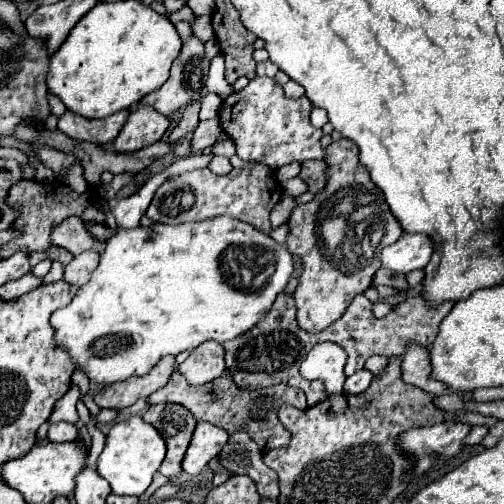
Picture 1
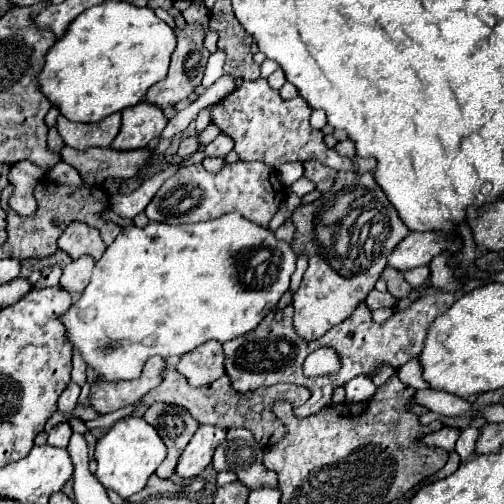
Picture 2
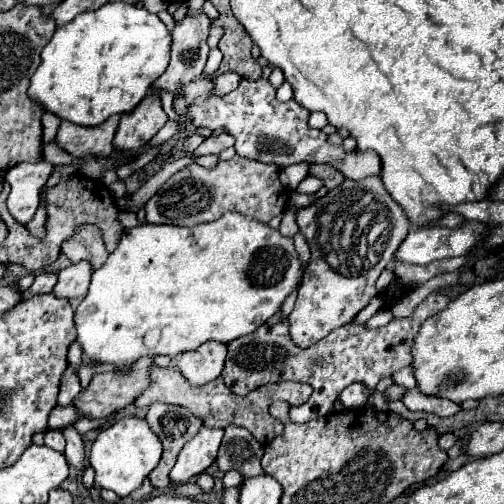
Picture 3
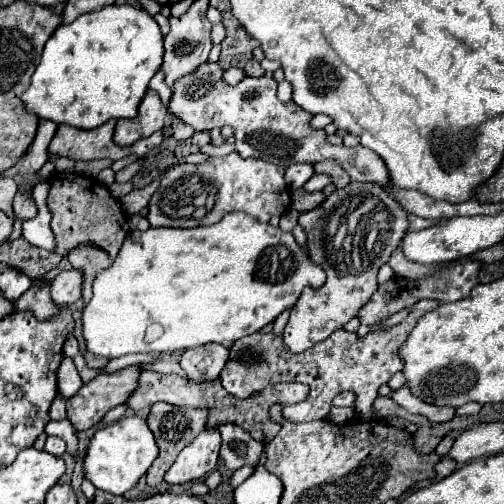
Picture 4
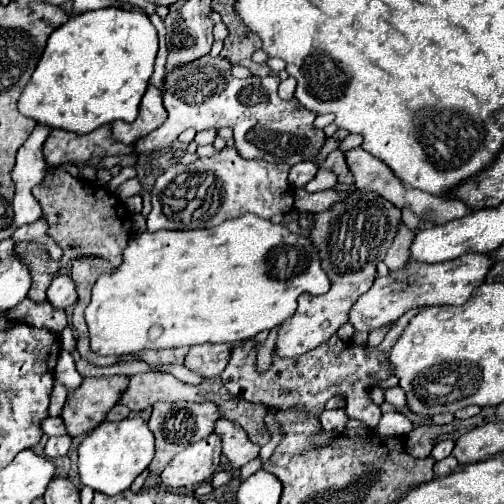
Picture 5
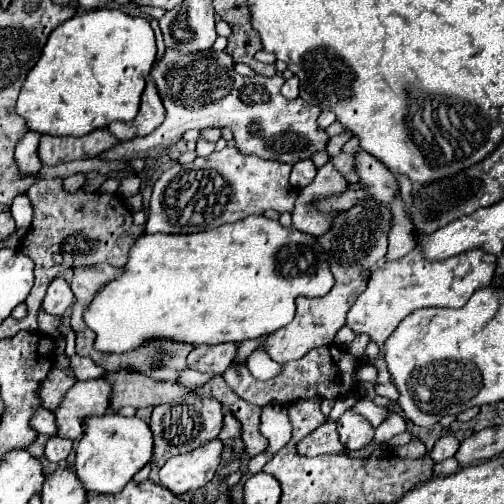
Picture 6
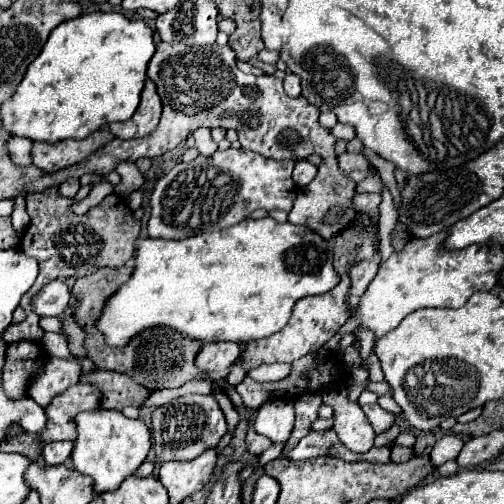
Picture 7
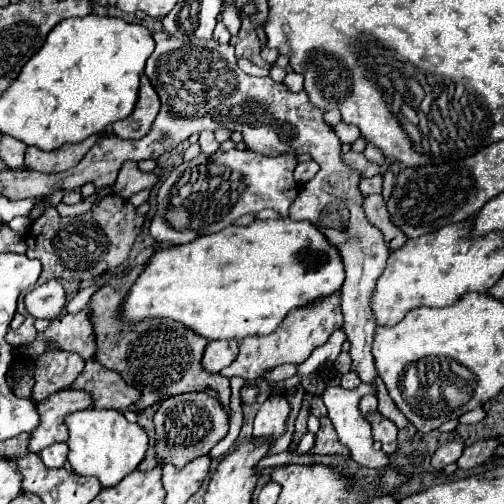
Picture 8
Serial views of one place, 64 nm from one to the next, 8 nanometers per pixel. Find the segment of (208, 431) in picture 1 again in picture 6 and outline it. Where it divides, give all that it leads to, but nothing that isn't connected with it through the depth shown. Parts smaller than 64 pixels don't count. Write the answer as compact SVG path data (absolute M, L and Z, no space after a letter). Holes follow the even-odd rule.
M212 440L200 446L194 452L172 456L160 468L160 482L166 486L174 496L190 494L202 486L206 486L220 464L222 442Z

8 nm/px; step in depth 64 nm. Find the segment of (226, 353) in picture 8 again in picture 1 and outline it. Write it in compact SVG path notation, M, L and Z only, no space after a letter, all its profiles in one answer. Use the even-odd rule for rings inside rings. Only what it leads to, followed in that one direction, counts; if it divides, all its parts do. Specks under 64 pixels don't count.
M204 342L190 352L190 356L178 366L192 386L212 382L224 372L224 348L220 342Z

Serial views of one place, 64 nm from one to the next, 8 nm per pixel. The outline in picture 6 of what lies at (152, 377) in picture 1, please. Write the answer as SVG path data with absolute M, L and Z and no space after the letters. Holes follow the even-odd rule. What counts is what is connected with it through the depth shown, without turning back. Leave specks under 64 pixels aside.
M86 380L76 382L66 394L62 404L54 408L56 436L78 440L84 432L82 418L102 416L108 410L112 386L108 380Z

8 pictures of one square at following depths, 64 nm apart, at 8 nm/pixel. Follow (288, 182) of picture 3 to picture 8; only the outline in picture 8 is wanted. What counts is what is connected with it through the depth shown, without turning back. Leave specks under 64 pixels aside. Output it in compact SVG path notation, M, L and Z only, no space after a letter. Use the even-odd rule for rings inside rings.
M302 162L302 164L298 164L296 166L296 170L294 170L294 180L298 182L298 184L306 184L310 178L314 178L316 176L316 172L320 170L320 166L316 164L316 162Z

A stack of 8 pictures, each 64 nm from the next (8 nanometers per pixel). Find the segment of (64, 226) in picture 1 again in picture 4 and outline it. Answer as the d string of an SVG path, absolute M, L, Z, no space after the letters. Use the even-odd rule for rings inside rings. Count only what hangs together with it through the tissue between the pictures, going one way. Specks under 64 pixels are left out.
M80 246L76 250L72 250L68 254L68 260L72 264L72 268L80 270L82 276L84 276L84 282L82 282L82 302L86 304L88 298L92 298L92 280L96 278L96 274L104 268L108 268L110 264L110 258L108 254L104 254L100 248L96 246Z

